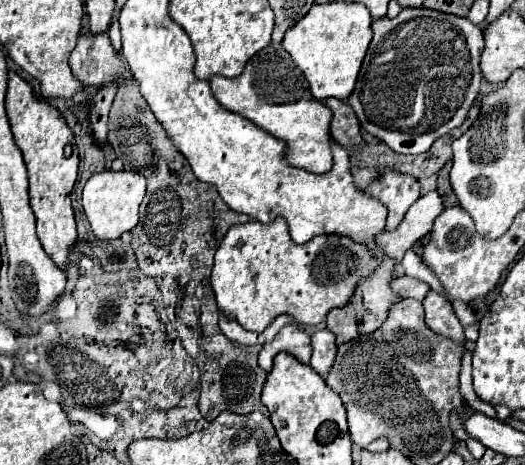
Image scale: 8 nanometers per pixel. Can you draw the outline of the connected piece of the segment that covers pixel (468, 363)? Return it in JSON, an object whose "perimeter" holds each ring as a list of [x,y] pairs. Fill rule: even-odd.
{"perimeter":[[[464,351],[462,373],[460,373],[460,389],[462,389],[466,401],[470,403],[472,409],[478,409],[478,411],[482,411],[484,415],[496,417],[494,407],[490,407],[490,403],[482,403],[482,399],[478,399],[478,395],[474,395],[474,389],[472,389],[472,353],[470,353],[470,351]]]}

